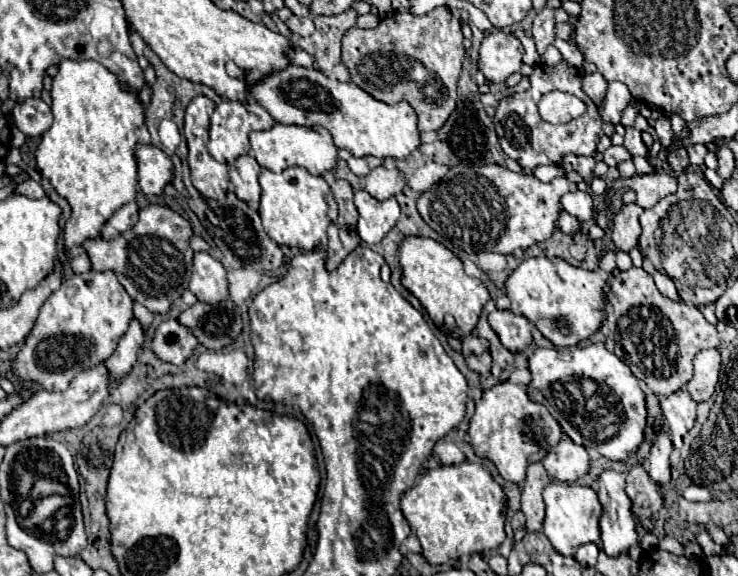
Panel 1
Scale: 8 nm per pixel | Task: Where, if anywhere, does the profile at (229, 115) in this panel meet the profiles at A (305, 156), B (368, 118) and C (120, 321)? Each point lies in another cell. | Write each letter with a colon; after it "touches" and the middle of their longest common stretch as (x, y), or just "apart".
A: touches (257, 130)
B: touches (264, 108)
C: apart

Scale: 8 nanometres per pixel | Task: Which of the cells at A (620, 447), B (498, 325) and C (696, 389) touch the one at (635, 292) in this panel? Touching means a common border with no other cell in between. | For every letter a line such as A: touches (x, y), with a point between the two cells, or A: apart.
A: touches (626, 365)
B: apart
C: touches (693, 363)

